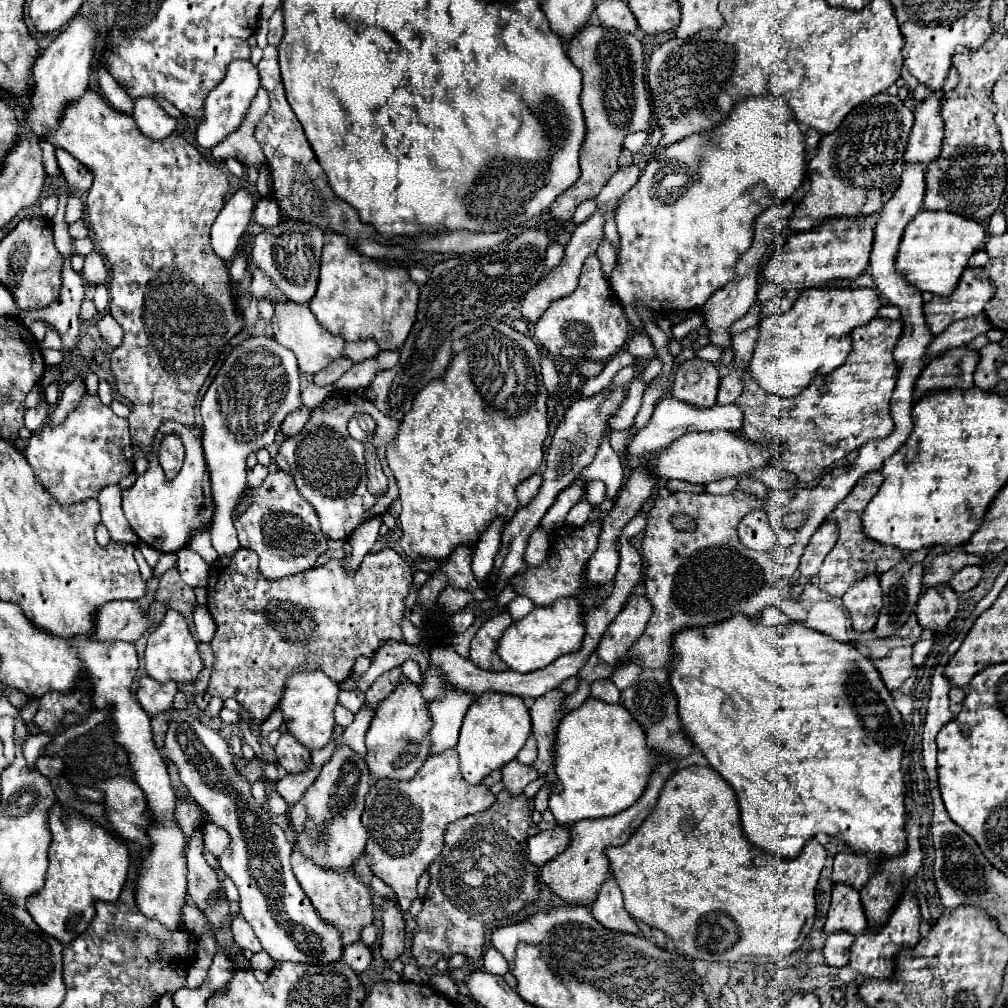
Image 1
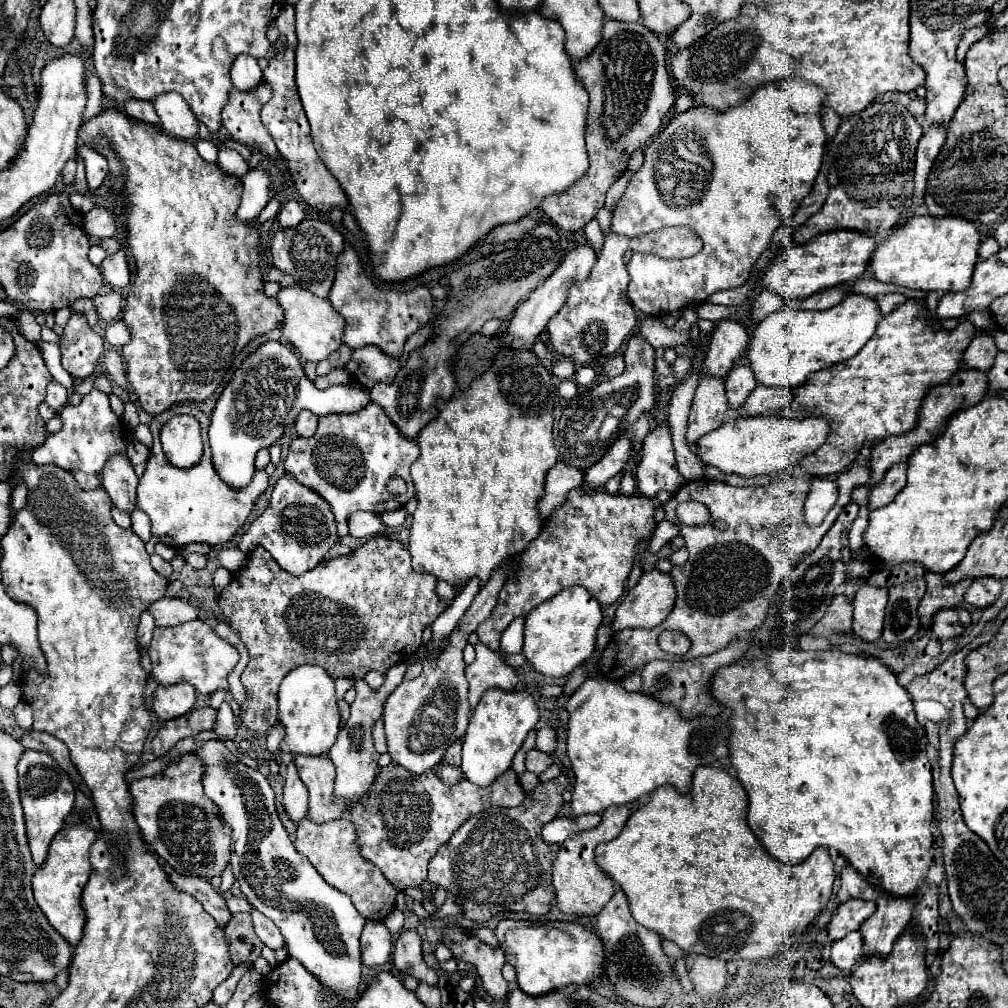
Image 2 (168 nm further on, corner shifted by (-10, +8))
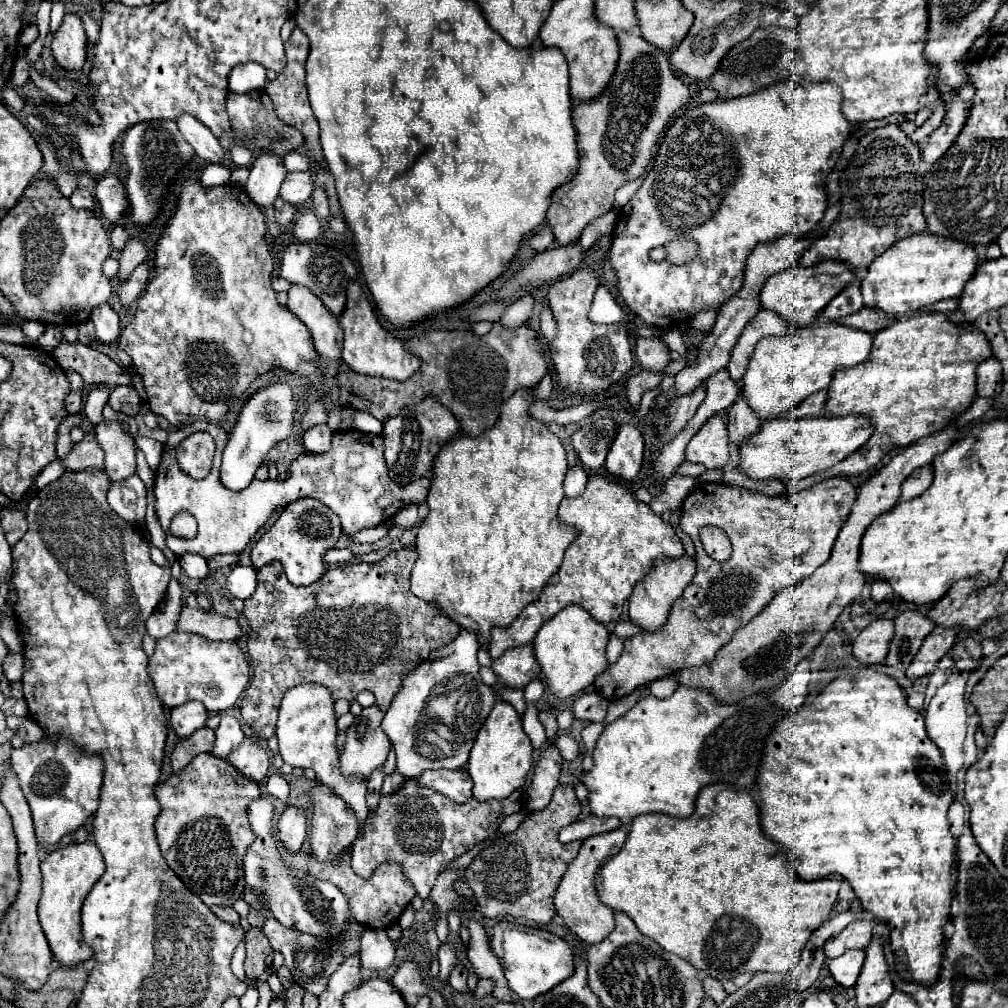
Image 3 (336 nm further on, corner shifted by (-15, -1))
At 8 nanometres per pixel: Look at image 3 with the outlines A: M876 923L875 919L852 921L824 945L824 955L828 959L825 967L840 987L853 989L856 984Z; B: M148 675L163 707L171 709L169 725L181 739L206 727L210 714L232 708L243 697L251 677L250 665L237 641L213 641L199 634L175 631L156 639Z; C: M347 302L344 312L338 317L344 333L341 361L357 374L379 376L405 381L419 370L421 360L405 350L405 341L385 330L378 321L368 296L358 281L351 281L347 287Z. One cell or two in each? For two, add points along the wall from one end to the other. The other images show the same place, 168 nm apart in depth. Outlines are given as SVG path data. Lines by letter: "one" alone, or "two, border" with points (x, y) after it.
A: two, border (864, 950), (848, 949), (844, 953), (828, 960)
B: two, border (171, 709), (184, 702), (197, 700), (209, 714)
C: one

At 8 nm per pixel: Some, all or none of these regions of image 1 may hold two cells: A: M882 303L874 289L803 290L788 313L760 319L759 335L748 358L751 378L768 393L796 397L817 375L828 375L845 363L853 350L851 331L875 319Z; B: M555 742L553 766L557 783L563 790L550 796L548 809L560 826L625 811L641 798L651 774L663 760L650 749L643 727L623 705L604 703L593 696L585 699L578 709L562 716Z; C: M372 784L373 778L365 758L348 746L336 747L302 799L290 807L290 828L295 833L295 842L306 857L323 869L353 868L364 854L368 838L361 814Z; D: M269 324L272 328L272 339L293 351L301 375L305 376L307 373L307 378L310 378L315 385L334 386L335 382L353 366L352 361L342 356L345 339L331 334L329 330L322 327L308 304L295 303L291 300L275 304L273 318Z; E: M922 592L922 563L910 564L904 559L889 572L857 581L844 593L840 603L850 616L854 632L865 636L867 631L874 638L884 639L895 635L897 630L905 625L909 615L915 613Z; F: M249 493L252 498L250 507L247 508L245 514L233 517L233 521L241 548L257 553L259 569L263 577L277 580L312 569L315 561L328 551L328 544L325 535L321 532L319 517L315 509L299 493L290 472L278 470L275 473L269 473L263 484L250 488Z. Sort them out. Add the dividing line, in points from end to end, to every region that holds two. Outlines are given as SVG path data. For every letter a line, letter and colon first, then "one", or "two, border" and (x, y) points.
A: one
B: one
C: one
D: two, border (341, 357), (333, 360), (310, 378)
E: two, border (878, 576), (881, 606), (871, 633)
F: one

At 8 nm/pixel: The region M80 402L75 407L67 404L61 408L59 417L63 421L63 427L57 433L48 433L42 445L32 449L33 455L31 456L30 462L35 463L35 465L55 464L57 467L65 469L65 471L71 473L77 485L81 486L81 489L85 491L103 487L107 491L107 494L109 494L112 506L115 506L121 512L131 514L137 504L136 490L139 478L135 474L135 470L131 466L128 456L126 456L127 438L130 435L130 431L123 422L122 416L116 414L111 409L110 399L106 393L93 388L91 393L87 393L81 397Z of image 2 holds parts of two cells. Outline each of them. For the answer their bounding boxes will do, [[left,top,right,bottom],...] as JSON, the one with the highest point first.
[[30,388,130,491],[102,455,139,514]]

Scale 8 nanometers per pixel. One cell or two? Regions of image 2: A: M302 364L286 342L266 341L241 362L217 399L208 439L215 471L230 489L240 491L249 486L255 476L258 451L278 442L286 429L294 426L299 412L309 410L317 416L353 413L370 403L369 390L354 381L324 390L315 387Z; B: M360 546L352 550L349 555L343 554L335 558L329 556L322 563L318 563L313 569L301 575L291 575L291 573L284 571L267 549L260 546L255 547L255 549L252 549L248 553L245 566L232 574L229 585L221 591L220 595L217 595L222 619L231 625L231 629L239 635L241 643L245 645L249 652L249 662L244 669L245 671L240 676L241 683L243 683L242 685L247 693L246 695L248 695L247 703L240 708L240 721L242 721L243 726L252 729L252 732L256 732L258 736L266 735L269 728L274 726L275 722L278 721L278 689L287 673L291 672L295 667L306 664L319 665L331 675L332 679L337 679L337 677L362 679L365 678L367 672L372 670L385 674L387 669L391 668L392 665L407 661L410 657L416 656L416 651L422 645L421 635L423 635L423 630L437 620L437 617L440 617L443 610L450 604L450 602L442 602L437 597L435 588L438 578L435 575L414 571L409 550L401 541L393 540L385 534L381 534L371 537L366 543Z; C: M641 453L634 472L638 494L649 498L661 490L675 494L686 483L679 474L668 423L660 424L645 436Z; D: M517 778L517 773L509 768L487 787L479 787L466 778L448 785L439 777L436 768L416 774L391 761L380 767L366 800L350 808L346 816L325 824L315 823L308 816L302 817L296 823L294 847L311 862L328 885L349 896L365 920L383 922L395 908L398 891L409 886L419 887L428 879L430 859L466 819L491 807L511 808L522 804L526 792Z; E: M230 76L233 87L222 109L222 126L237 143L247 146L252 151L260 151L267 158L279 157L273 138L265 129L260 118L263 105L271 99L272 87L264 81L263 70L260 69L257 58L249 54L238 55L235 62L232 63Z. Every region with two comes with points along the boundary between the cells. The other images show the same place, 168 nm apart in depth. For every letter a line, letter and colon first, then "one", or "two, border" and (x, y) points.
A: one
B: one
C: one
D: two, border (347, 815), (354, 827), (355, 841), (358, 844), (359, 851), (398, 890)
E: two, border (263, 80), (250, 90), (240, 91), (233, 87)

